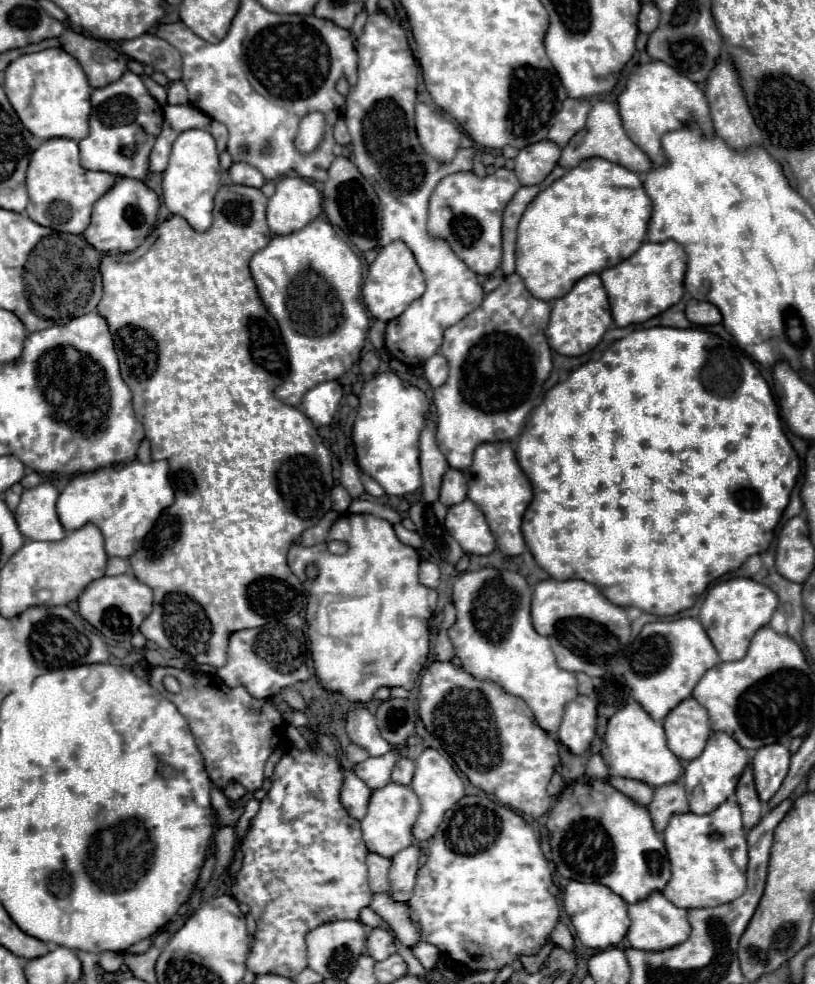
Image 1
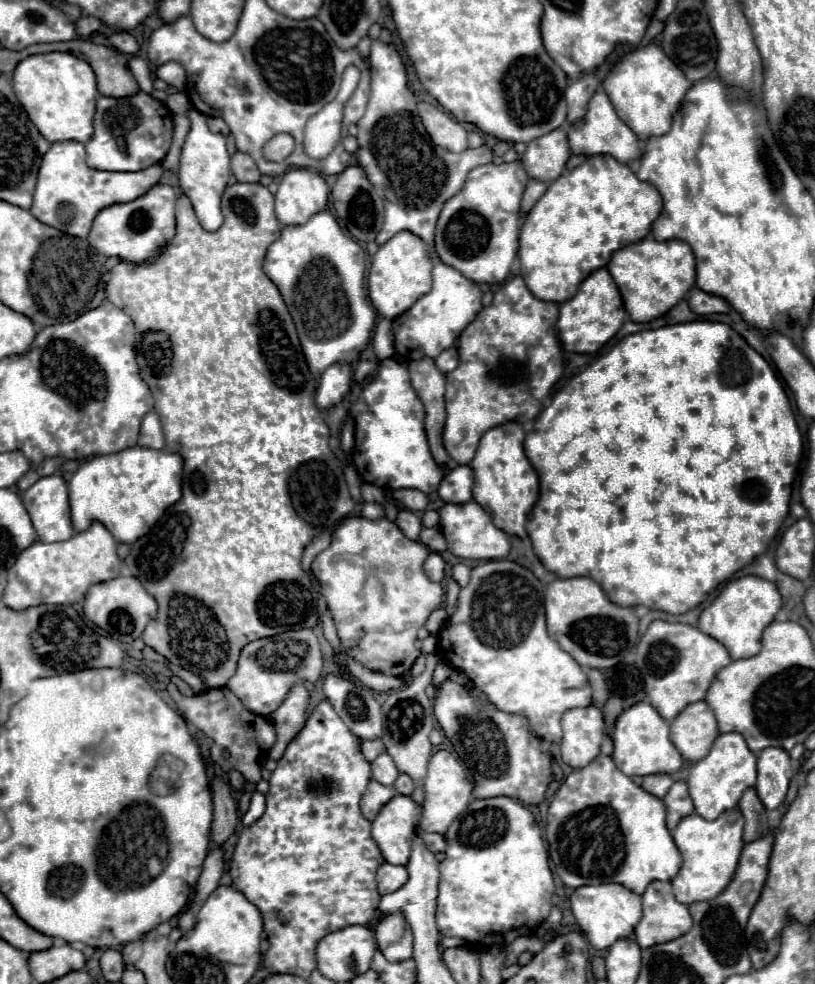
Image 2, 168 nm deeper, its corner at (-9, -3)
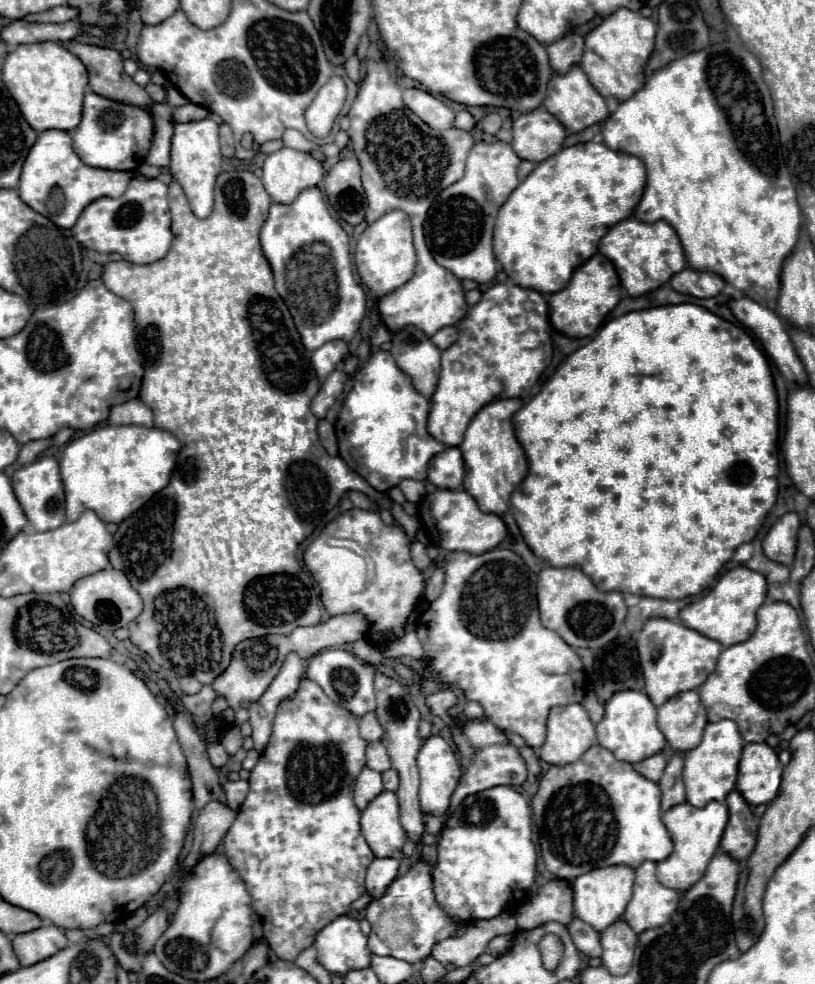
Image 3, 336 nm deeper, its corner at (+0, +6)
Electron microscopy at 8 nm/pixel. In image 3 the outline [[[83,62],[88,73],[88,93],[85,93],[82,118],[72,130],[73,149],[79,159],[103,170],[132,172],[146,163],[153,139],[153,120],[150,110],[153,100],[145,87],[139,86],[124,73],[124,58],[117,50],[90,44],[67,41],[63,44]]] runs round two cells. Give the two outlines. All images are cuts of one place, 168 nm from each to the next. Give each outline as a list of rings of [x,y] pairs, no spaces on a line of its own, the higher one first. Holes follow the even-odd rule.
[[[67,41],[63,44],[73,55],[77,56],[83,62],[84,68],[87,68],[88,73],[88,89],[104,96],[109,100],[122,102],[123,104],[134,105],[138,108],[144,108],[150,111],[153,107],[153,100],[147,94],[145,87],[139,86],[132,80],[131,76],[124,73],[124,58],[117,50],[107,47],[97,47],[90,44],[77,43],[74,41]]]
[[[89,90],[85,93],[82,118],[70,136],[74,152],[87,166],[132,172],[146,163],[153,139],[153,120],[150,111],[144,108],[109,100]]]

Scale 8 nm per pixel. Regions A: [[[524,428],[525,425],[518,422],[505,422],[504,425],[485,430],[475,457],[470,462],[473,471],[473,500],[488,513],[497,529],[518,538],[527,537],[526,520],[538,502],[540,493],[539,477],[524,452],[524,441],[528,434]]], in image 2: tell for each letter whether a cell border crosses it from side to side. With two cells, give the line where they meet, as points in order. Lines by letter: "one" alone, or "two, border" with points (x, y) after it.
A: one

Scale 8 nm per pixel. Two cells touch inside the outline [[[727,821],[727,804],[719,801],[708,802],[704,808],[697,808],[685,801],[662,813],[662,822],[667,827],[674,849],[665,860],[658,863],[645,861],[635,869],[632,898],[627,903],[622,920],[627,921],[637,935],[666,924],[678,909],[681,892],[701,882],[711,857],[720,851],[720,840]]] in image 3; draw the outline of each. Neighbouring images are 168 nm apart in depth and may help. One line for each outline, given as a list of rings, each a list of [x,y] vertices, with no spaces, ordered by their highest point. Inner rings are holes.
[[[685,801],[662,813],[662,822],[667,827],[674,849],[668,858],[656,863],[656,876],[660,884],[684,892],[691,888],[691,885],[701,882],[711,857],[720,851],[720,840],[727,821],[727,804],[719,801],[708,802],[704,808],[697,808]]]
[[[650,861],[635,869],[632,898],[622,920],[627,921],[637,935],[666,924],[680,904],[681,892],[660,884],[656,870],[656,863]]]

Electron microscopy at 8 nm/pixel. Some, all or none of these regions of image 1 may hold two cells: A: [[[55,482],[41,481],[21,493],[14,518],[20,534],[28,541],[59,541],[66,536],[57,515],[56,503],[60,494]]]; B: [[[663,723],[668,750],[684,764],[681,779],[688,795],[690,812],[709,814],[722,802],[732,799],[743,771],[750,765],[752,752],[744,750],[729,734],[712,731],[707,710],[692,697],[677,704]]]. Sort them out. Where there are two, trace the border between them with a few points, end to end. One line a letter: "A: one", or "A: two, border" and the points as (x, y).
A: one
B: two, border (712, 731), (699, 755), (684, 764)

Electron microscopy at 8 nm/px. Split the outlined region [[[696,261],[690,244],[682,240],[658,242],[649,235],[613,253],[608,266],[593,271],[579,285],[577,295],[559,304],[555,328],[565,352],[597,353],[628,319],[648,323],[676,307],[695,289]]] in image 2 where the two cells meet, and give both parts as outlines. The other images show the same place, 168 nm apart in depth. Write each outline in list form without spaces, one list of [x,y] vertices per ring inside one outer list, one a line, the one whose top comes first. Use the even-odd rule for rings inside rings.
[[[646,236],[616,250],[606,268],[623,297],[628,319],[634,323],[648,323],[666,315],[695,289],[695,256],[690,244],[682,240],[658,242]]]
[[[607,268],[593,271],[579,285],[577,295],[559,304],[559,318],[555,328],[565,352],[597,353],[618,333],[628,316],[618,287]]]

